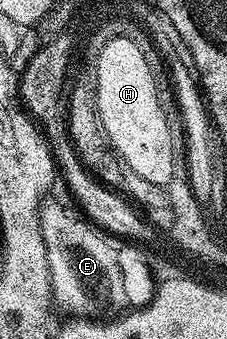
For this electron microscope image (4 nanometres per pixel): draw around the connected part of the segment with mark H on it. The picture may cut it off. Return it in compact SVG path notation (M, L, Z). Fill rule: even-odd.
M133 36L114 37L103 48L99 48L97 71L102 74L102 87L97 91L98 99L98 118L102 120L102 132L106 134L106 140L111 147L122 156L122 161L140 179L148 179L148 183L156 183L166 187L172 179L176 164L174 164L174 144L176 138L171 133L166 133L171 118L166 117L164 102L160 96L159 82L148 71L147 60L142 58L142 52L136 52L136 43Z

